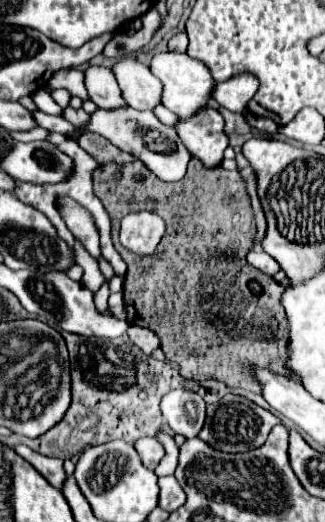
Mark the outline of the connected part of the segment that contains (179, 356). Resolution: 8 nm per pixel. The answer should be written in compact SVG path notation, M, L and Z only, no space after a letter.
M193 157L187 175L181 181L165 183L157 179L141 161L125 165L121 179L115 179L115 165L109 163L93 171L93 189L111 217L113 243L129 263L133 261L133 255L127 255L129 251L119 243L119 221L129 211L141 211L143 201L149 201L151 211L157 213L167 225L157 251L151 255L151 267L127 267L123 291L125 303L133 303L133 309L139 315L139 325L145 325L159 335L165 357L179 365L179 371L185 379L219 379L229 387L243 387L247 391L257 391L259 395L261 387L251 377L251 369L269 369L291 381L301 381L293 371L287 369L289 323L281 305L285 287L273 279L271 285L261 285L259 295L249 289L251 281L261 281L261 273L247 263L247 253L253 247L257 225L251 211L251 199L245 191L245 181L239 171L227 171L223 167L205 169L201 161Z

